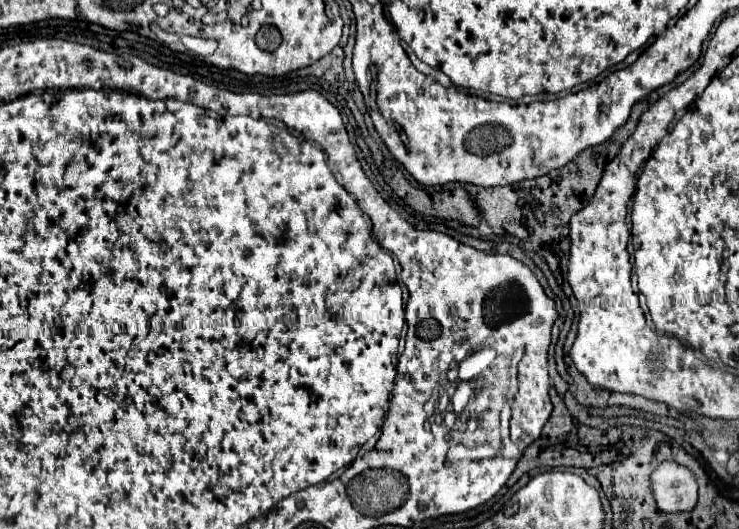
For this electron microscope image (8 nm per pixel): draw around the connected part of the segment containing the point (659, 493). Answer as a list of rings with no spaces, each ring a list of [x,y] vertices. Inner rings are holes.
[[[669,460],[659,462],[649,482],[655,502],[663,512],[693,510],[693,506],[697,504],[695,474],[683,464],[669,462]]]

